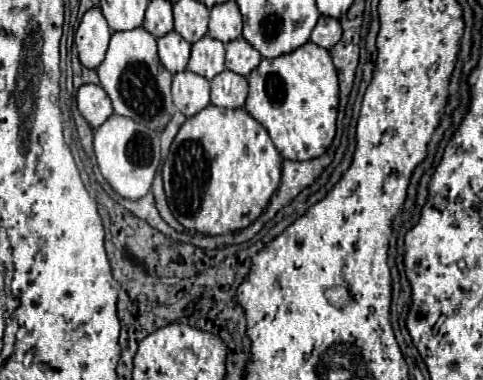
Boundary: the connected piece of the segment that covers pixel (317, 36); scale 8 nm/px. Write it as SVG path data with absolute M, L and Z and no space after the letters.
M320 16L316 26L314 26L314 30L312 30L310 40L314 44L330 50L340 40L340 34L342 34L340 22L336 18L324 18L324 16Z

